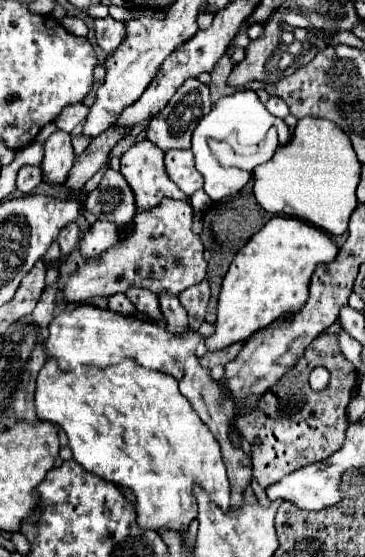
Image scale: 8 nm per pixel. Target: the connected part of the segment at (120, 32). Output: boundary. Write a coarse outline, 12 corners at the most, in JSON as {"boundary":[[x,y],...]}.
{"boundary":[[95,19],[95,39],[105,53],[113,53],[125,37],[121,21]]}

